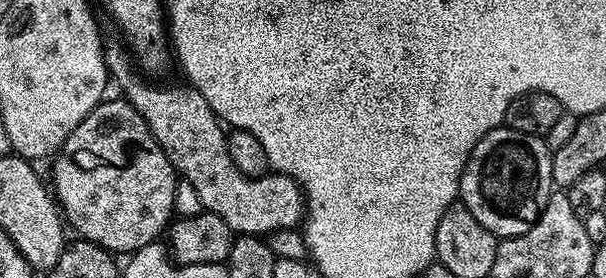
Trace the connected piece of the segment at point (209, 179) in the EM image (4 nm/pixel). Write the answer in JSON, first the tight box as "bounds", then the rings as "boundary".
{"bounds":[104,39,306,238],"boundary":[[[121,39],[107,43],[104,48],[106,54],[106,70],[116,83],[122,87],[121,95],[128,103],[144,118],[148,130],[156,138],[160,150],[164,150],[166,157],[170,159],[170,164],[174,167],[175,173],[183,181],[192,184],[193,189],[198,193],[200,202],[205,211],[216,214],[224,218],[224,222],[230,228],[231,233],[244,236],[257,236],[259,238],[269,237],[271,232],[284,230],[285,228],[298,228],[303,223],[306,211],[304,193],[290,176],[279,176],[277,174],[267,174],[256,178],[248,178],[236,170],[232,162],[232,154],[228,154],[226,145],[227,129],[223,121],[208,106],[208,102],[195,88],[182,84],[149,84],[142,76],[134,73],[136,69],[135,61],[128,51],[125,43]]]}

